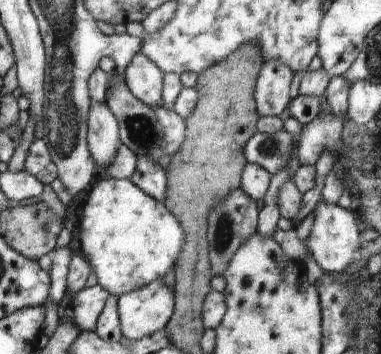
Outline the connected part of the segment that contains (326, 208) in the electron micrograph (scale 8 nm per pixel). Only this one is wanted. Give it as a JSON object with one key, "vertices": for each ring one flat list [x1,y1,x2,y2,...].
{"vertices":[[322,200,320,204,316,204,314,212,314,222,311,222,309,236,305,242,307,248,312,254,312,258,316,260,316,264,324,272,333,272,335,276,339,276,346,272,348,265,352,264,354,252,358,250,358,226,356,226,356,218,348,212,342,210,337,204,328,204]]}

